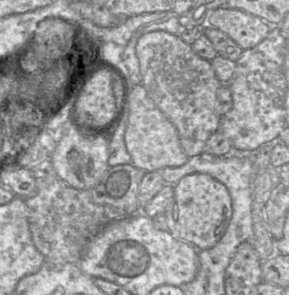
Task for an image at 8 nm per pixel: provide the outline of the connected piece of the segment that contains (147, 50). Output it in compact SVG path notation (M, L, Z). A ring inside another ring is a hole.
M152 31L143 34L136 44L142 85L157 108L168 118L177 130L184 153L189 157L203 155L208 138L217 131L220 116L216 112L216 92L220 87L210 61L198 56L191 45L186 44L177 35L166 31Z

